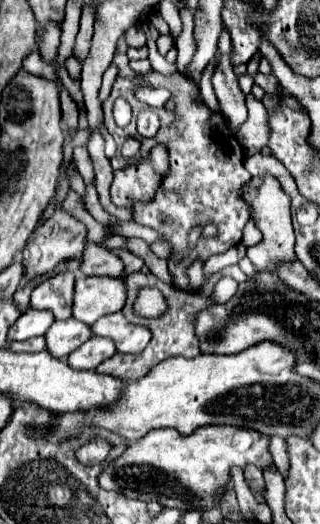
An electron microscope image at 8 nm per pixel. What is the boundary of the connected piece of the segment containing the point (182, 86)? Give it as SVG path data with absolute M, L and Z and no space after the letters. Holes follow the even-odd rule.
M152 68L150 72L138 74L136 78L154 78L154 82L160 80L160 86L172 94L172 100L176 104L176 116L172 118L172 112L168 112L166 108L158 108L156 112L162 120L162 128L158 130L156 138L144 138L140 134L134 134L134 132L138 132L136 116L140 114L144 104L140 100L136 100L136 96L134 96L134 90L138 88L136 80L118 76L112 86L112 94L102 104L104 126L118 144L128 136L142 140L140 158L146 158L146 154L150 154L150 150L156 144L166 144L168 172L162 178L162 184L158 186L156 196L148 202L134 204L130 210L132 210L134 222L154 228L158 232L158 242L168 242L172 246L172 252L168 256L168 270L174 280L172 284L174 284L174 288L186 288L186 292L188 292L188 290L192 290L190 280L188 280L188 268L194 262L198 262L198 260L204 262L212 254L226 252L230 246L240 242L242 228L250 220L248 206L240 198L240 188L252 176L244 168L244 150L238 144L238 140L236 140L236 150L230 146L230 136L228 136L228 126L226 126L224 116L218 110L208 108L202 100L194 100L194 96L198 96L198 88L194 88L194 84L190 84L190 80L186 80L186 74L178 72L178 74L164 76ZM118 96L124 96L132 106L132 122L126 128L118 128L112 118L112 106ZM206 224L216 224L218 234L214 238L200 238L196 242L196 246L190 248L190 242L188 242L190 230L194 226L204 228Z

